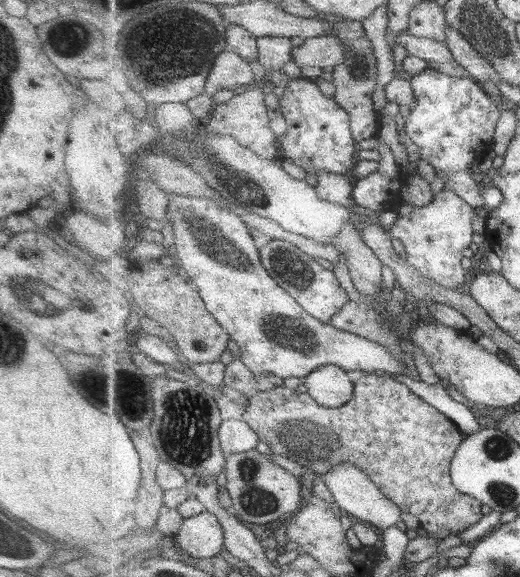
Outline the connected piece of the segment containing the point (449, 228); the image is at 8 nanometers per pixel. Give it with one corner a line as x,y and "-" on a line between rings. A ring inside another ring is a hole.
444,188
427,206
416,207
408,218
399,218
390,229
392,238
399,239
406,250
406,260
426,280
455,291
467,280
463,268
463,250
473,244
473,216
476,209
451,189

